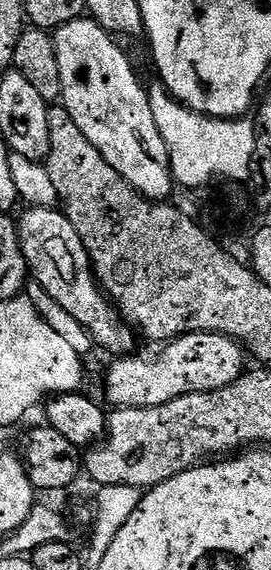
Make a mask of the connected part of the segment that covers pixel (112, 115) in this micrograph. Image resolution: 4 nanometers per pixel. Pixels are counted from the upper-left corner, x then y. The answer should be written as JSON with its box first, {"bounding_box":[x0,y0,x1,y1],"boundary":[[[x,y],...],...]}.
{"bounding_box":[53,20,175,202],"boundary":[[[78,20],[71,24],[63,24],[53,34],[55,52],[59,56],[59,76],[61,77],[60,101],[71,120],[99,148],[103,160],[127,180],[145,198],[152,202],[164,202],[175,190],[173,173],[169,167],[167,144],[163,144],[163,136],[159,136],[159,128],[155,128],[155,120],[151,116],[148,89],[137,79],[129,58],[117,47],[118,39],[108,34],[99,23],[92,20]]]}

